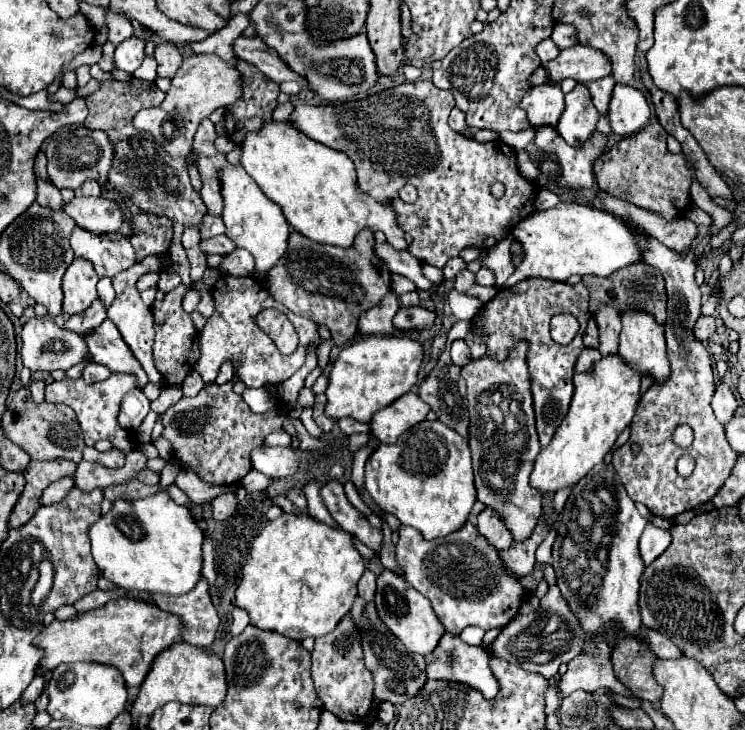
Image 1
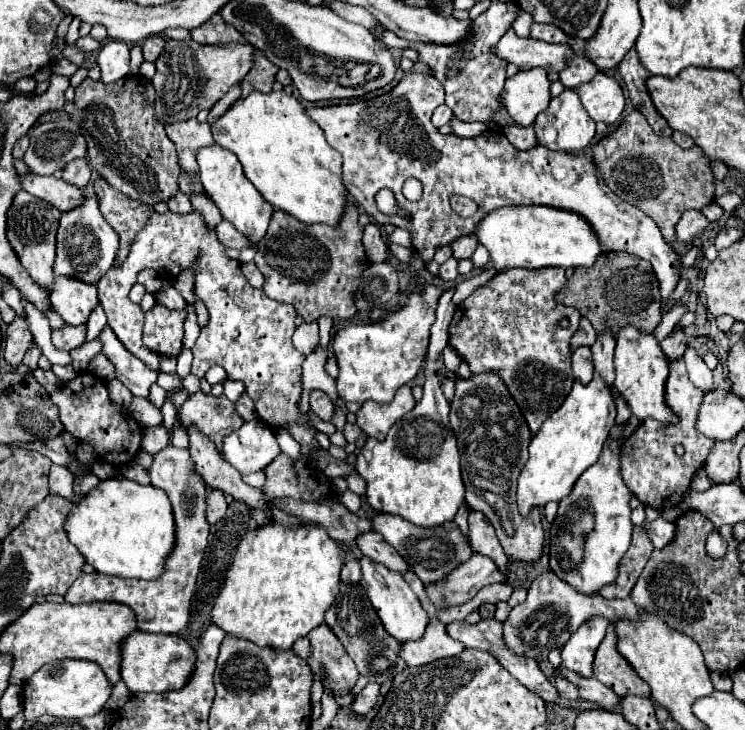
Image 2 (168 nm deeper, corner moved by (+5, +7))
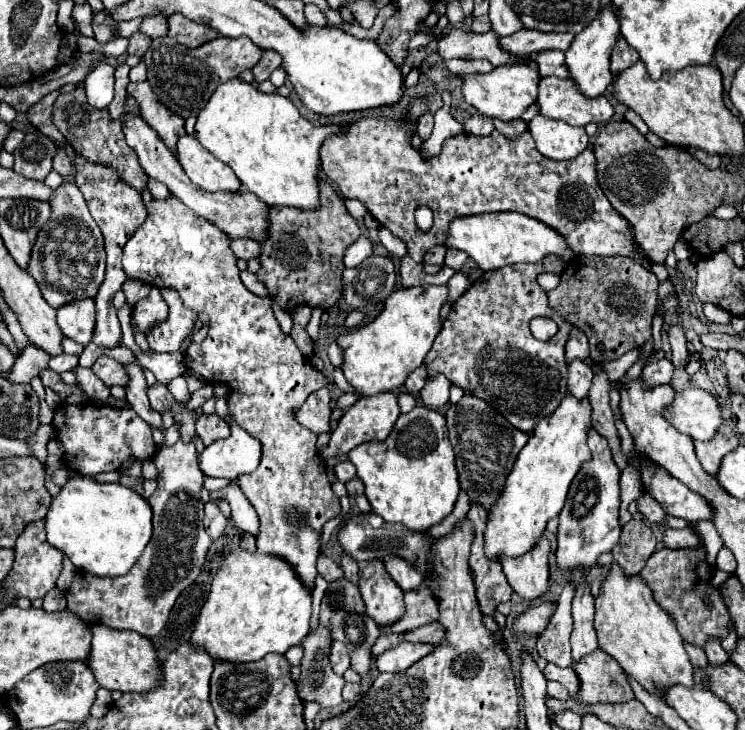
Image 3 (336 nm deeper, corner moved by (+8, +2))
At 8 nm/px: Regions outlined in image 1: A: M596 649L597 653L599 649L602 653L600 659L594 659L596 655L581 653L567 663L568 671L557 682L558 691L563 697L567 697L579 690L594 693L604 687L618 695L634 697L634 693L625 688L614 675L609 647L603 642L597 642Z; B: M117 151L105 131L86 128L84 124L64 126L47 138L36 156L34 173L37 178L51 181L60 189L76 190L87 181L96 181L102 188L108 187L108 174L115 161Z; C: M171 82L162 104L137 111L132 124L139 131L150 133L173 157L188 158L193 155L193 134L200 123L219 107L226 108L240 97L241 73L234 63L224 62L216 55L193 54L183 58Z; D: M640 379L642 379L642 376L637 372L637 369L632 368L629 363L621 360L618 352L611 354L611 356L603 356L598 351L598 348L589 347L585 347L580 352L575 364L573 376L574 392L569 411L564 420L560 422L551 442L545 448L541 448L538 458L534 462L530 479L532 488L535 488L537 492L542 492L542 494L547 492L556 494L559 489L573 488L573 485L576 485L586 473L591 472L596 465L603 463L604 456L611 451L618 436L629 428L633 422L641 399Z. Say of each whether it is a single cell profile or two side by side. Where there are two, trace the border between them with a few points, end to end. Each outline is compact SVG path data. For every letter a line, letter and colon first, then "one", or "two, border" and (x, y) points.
A: one
B: two, border (42, 149), (46, 158), (45, 168), (50, 180)
C: one
D: two, border (603, 356), (587, 371), (575, 372)

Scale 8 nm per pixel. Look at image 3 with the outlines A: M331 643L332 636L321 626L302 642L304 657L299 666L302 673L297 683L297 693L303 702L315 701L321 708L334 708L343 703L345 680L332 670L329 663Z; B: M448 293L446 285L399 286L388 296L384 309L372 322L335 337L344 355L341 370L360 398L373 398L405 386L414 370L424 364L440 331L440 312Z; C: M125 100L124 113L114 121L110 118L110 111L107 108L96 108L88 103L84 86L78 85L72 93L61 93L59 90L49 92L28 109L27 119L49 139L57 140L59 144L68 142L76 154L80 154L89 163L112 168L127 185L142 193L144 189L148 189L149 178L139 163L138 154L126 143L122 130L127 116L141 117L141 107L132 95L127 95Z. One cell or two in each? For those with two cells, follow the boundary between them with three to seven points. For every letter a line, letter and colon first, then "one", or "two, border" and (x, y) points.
A: one
B: one
C: two, border (61, 93), (53, 102), (52, 120), (65, 141)

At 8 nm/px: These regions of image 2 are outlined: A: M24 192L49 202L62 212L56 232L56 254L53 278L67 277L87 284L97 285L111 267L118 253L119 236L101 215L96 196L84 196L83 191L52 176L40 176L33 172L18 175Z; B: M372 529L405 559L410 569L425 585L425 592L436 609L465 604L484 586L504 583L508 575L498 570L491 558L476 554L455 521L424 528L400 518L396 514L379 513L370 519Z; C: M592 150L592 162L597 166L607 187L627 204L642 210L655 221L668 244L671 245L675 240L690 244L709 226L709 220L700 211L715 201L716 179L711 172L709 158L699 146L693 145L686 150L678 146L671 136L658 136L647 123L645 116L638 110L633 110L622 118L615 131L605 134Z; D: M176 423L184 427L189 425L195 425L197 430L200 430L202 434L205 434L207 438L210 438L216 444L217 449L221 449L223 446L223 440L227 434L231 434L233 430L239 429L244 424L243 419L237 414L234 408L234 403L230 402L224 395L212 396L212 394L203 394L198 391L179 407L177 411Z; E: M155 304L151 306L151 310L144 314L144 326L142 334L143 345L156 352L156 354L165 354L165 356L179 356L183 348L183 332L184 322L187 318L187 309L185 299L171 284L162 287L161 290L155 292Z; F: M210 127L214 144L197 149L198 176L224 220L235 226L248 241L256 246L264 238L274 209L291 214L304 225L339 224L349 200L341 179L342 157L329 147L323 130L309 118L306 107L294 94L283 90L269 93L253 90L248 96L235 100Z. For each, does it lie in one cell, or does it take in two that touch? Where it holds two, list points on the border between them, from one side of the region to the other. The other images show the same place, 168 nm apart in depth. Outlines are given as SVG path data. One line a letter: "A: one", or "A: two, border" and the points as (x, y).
A: two, border (84, 196), (80, 204), (62, 212)
B: two, border (474, 553), (440, 580), (425, 585)
C: two, border (699, 211), (690, 208), (680, 216), (675, 225), (675, 234), (678, 239)
D: one
E: two, border (155, 303), (162, 304), (171, 309), (184, 308)
F: two, border (214, 144), (216, 143), (228, 149), (234, 155), (247, 180), (274, 208)

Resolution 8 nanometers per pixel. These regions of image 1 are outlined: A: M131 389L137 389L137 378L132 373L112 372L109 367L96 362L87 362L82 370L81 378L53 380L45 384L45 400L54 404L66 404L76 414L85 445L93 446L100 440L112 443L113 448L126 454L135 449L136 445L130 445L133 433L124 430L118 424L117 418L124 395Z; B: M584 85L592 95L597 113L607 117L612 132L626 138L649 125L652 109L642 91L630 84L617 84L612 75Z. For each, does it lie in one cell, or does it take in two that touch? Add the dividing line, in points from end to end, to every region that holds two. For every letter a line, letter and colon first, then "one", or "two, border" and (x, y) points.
A: two, border (113, 372), (98, 382), (89, 383), (80, 379)
B: two, border (616, 83), (611, 91), (607, 116)

